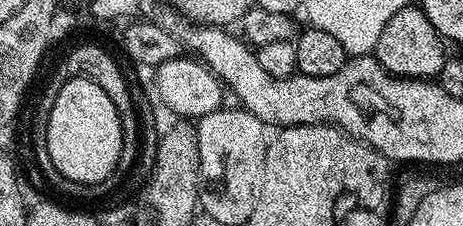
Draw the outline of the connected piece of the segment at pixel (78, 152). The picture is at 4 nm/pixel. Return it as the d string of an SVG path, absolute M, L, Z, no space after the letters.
M70 77L57 90L49 119L45 122L43 135L47 140L47 151L51 164L67 178L93 186L111 176L117 169L123 148L123 132L119 124L119 112L111 104L111 96L86 78Z

